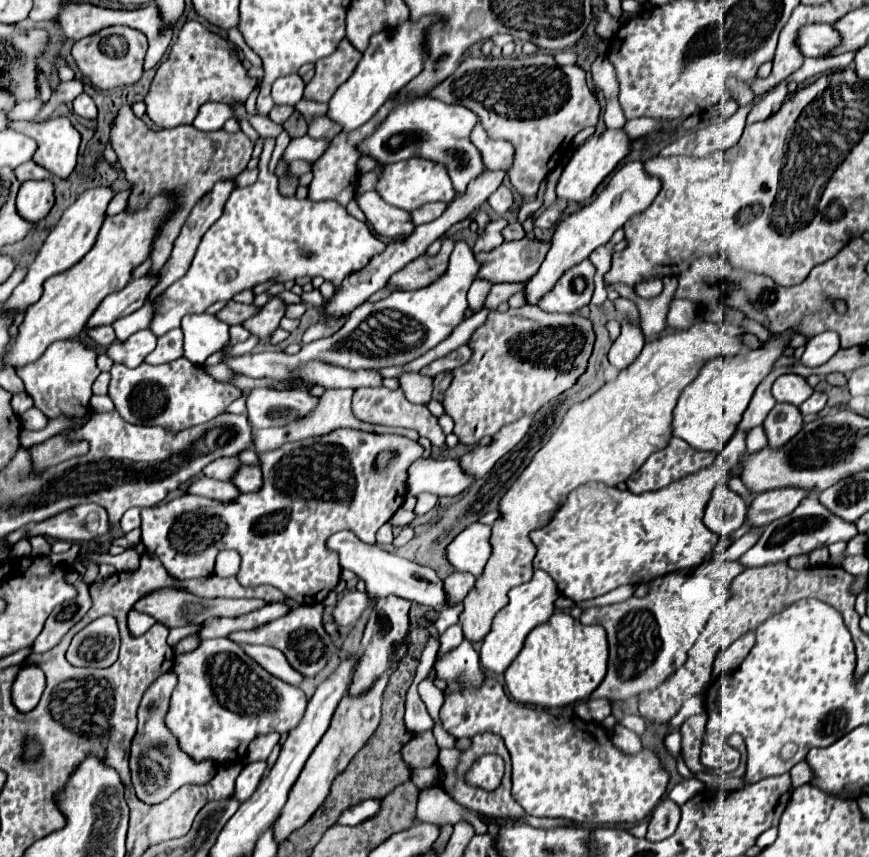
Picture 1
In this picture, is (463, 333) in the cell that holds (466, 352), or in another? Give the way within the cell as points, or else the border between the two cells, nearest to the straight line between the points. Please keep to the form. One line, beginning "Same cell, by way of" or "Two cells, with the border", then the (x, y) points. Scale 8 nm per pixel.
Two cells, with the border (419, 373), (424, 366), (467, 344)

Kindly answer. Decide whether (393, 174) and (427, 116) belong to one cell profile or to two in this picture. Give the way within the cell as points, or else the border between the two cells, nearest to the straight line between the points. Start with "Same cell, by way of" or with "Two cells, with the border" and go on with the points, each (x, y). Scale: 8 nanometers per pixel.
Two cells, with the border (383, 165), (401, 162), (413, 157), (422, 157), (432, 160), (432, 162), (443, 163), (450, 175), (457, 196)

